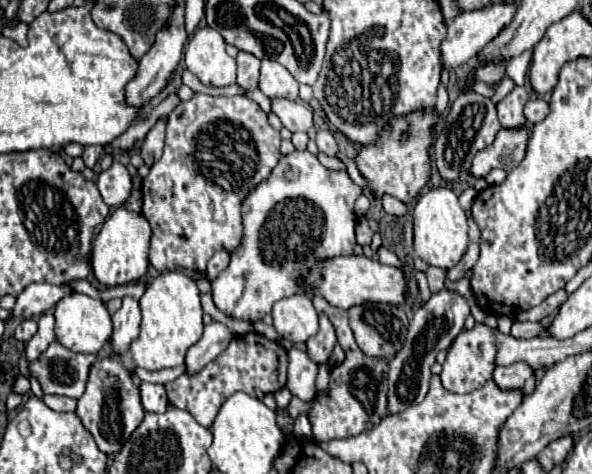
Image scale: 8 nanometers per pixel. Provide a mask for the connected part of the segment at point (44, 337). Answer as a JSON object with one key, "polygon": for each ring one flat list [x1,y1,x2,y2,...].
{"polygon":[[44,313,38,321,38,333,26,343,26,359,28,363,32,363,34,359,38,359,38,355,42,351,46,351,46,347,56,339,54,335,54,315,52,313]]}

